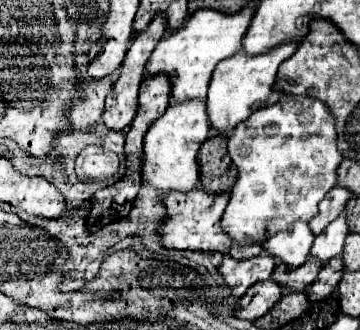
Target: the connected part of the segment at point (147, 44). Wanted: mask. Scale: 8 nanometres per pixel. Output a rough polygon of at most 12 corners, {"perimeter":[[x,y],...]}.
{"perimeter":[[166,20],[132,40],[102,120],[124,130],[138,108],[138,88]]}

